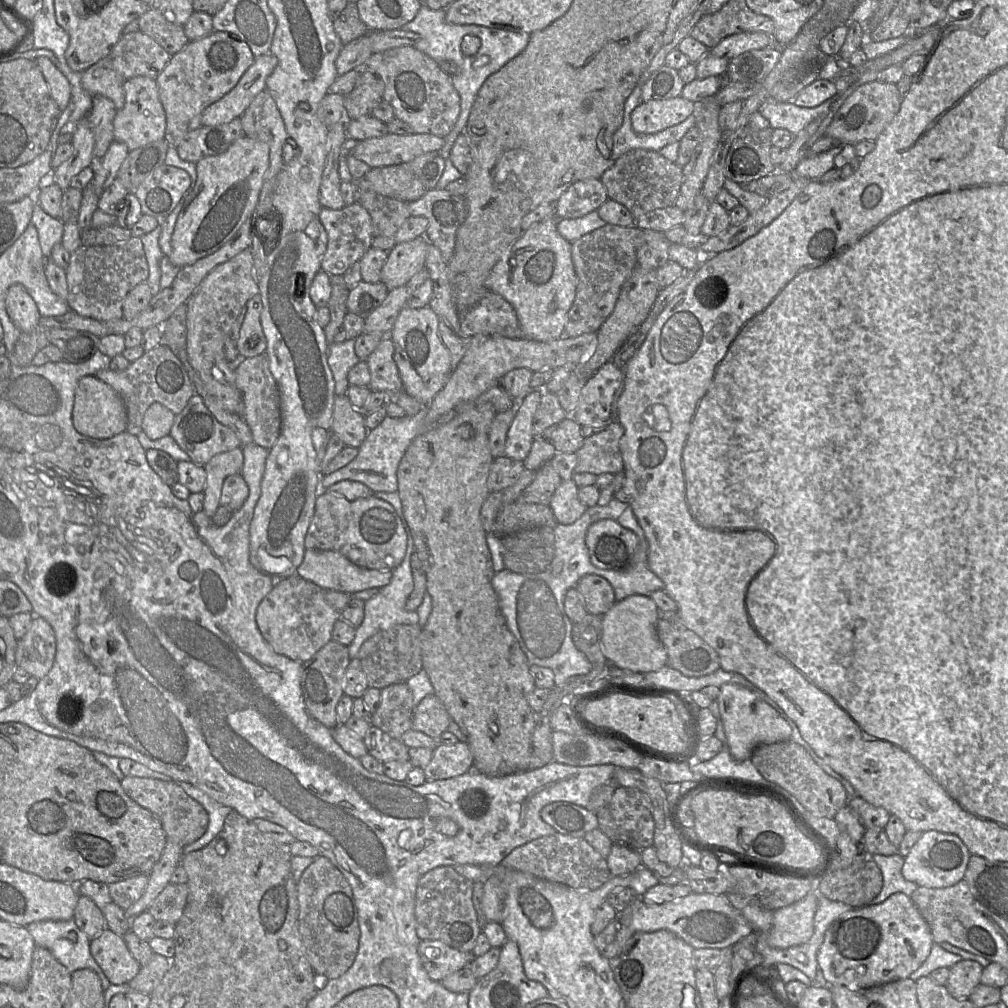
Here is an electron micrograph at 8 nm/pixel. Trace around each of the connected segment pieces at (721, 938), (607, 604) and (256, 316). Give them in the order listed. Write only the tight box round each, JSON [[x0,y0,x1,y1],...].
[[630,893,752,949],[575,574,615,616],[237,295,267,358]]

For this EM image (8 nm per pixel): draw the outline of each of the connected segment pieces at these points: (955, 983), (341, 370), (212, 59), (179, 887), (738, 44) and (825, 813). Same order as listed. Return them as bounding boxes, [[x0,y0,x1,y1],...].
[[945,959,983,999],[327,339,360,395],[156,31,254,147],[147,883,187,924],[707,33,773,60],[750,740,848,818]]

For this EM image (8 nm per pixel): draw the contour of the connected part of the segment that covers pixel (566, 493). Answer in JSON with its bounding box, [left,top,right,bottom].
[548,480,587,525]

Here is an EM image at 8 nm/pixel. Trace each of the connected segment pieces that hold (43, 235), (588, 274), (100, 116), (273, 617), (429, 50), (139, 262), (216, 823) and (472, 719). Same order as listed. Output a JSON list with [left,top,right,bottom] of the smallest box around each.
[[31,203,65,258],[560,224,643,338],[89,95,117,159],[256,575,340,663],[400,4,530,189],[65,236,149,320],[177,782,233,855],[396,403,536,776]]

